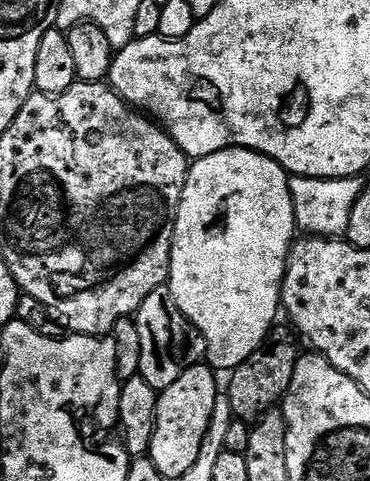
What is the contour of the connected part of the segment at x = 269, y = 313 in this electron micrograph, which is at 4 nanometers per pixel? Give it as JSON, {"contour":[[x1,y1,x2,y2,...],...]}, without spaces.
{"contour":[[227,148,218,154,210,154,201,160,192,160,186,186,182,190,182,198,176,207,176,221,174,222,174,234,172,235,172,257,170,258,170,270,168,271,168,283,166,287,172,291,174,302,178,302,178,310,187,318,193,329,204,339,204,352,209,368,220,374,231,373,250,354,254,354,261,344,267,341,274,325,277,323,276,311,281,311,280,283,284,280,284,272,288,269,288,251,294,243,294,235,297,231,296,219,292,213,292,199,290,198,289,175,278,161,264,156,261,152,252,152,249,148]]}

